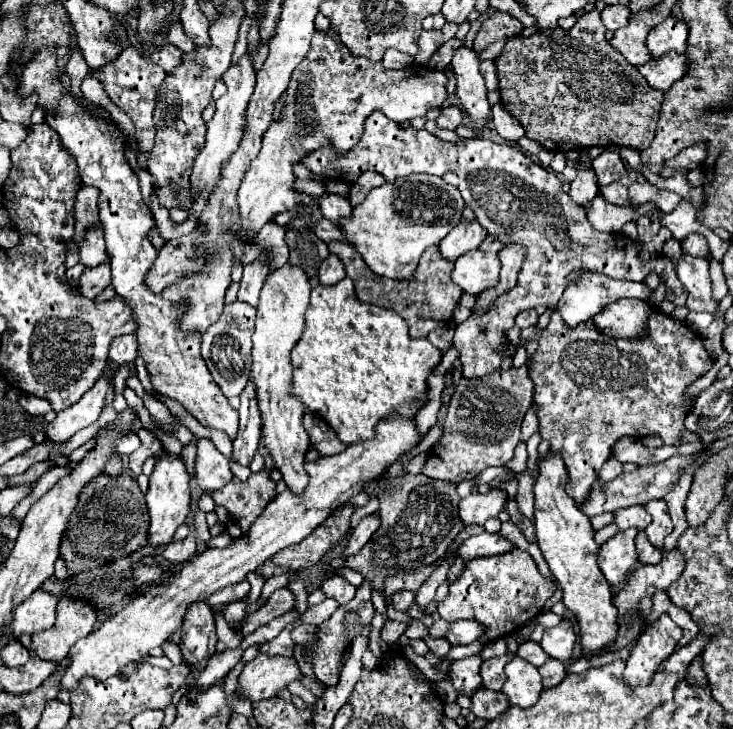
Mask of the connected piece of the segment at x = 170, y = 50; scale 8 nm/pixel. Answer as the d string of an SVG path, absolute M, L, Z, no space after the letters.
M158 44L150 57L155 64L169 73L181 63L182 54L174 45Z

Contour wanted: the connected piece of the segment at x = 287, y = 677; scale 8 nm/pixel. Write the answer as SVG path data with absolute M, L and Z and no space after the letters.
M258 654L248 662L238 678L238 686L246 692L246 698L256 702L274 698L280 690L286 690L290 682L300 680L302 672L292 656Z

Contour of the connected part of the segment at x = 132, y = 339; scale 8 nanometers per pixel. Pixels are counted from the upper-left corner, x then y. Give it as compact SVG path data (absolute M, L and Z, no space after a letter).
M126 334L126 336L118 336L118 340L114 340L114 344L110 344L110 362L124 366L124 364L132 364L136 360L138 354L138 340L134 334Z

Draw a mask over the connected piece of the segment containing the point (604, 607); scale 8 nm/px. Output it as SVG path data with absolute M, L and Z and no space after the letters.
M548 452L544 458L538 460L538 476L534 484L536 496L536 510L534 510L534 524L538 546L552 570L558 578L564 598L562 602L576 614L580 624L582 648L584 652L600 654L606 644L610 644L616 636L616 608L612 606L612 588L604 580L598 568L598 552L600 546L594 542L594 528L590 518L578 508L574 498L566 492L570 482L568 468L558 452Z

